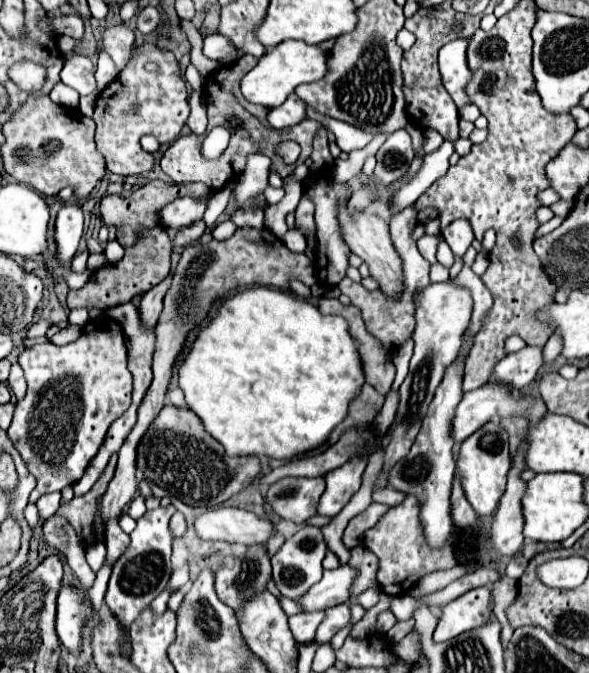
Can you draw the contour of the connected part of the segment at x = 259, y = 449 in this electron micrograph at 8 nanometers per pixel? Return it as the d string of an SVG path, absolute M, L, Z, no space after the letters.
M252 286L252 288L240 290L232 298L224 300L216 318L204 330L200 330L196 342L192 344L190 354L180 364L180 388L186 396L190 410L200 416L208 434L214 436L224 446L228 456L270 456L278 460L290 460L294 456L300 456L304 452L310 452L326 444L330 432L348 416L348 406L360 394L362 384L364 384L364 372L362 372L360 352L356 348L356 340L348 330L348 322L342 316L322 314L314 304L300 300L294 294L280 292L276 288L266 288L266 286Z

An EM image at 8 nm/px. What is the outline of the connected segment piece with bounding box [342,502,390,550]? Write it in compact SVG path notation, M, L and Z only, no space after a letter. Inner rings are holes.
M372 502L362 514L354 516L354 518L348 522L346 530L344 530L344 536L342 536L344 546L346 546L348 550L352 550L354 546L358 546L358 544L362 542L362 534L364 534L368 528L372 528L388 508L390 508L390 506L386 506L386 504L376 504L376 502Z

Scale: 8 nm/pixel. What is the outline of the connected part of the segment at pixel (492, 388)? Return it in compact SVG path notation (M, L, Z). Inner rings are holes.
M486 384L478 390L472 392L464 392L458 408L456 408L456 416L452 422L452 436L456 442L466 440L472 432L476 432L476 428L482 428L488 420L492 418L506 418L506 416L522 416L530 422L530 426L534 426L538 420L542 420L546 414L546 404L542 398L534 398L534 396L526 396L526 394L512 394L508 392L508 388L504 388L504 384Z

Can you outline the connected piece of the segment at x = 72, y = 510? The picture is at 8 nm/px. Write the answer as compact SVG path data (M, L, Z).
M116 454L110 456L110 462L108 462L106 470L102 472L102 476L92 486L90 492L86 492L84 496L74 496L70 502L60 504L60 508L56 512L58 516L64 516L74 526L74 530L76 530L76 534L80 538L80 544L84 548L88 548L88 546L92 546L96 542L94 516L96 516L100 500L102 500L112 476L114 476L114 468L116 468Z

